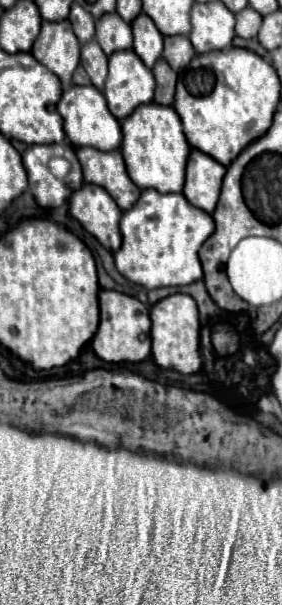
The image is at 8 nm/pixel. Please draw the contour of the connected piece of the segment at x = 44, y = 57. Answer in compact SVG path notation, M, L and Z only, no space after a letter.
M67 19L59 23L43 21L41 33L33 43L31 55L35 55L39 63L53 71L61 79L63 89L67 89L71 87L71 75L79 65L79 49L81 45Z

